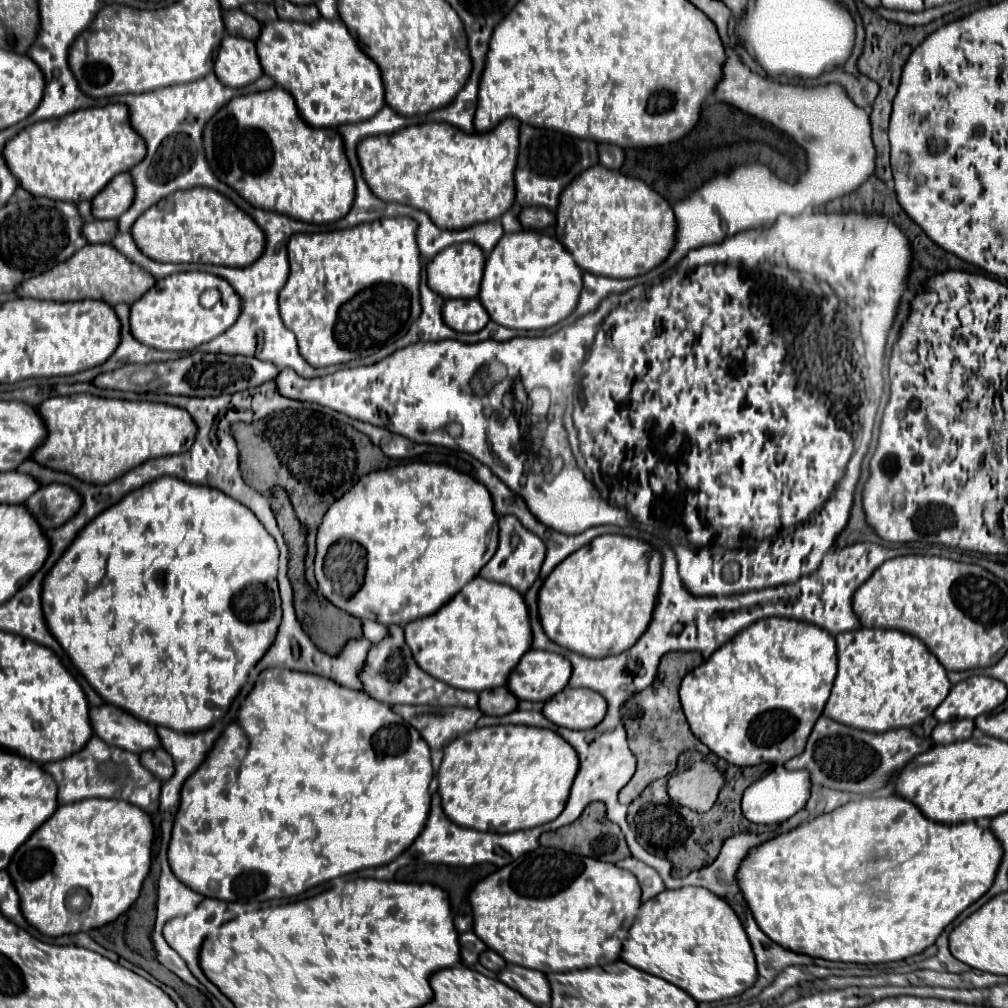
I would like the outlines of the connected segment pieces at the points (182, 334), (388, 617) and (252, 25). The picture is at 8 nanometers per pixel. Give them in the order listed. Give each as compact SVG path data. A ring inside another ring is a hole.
M182 272L158 280L154 288L150 288L138 302L134 302L130 324L134 338L142 344L156 350L186 352L224 334L232 324L236 324L240 308L240 296L224 278L210 272ZM208 288L218 288L222 292L222 300L214 308L204 308L200 304L200 294Z
M412 462L362 476L340 500L328 508L318 530L316 562L324 562L328 552L324 570L332 566L330 580L334 582L334 592L346 596L328 598L334 606L358 616L360 620L376 620L384 626L410 624L412 620L420 620L432 612L438 612L444 604L448 604L448 598L456 596L456 592L468 584L468 580L476 578L480 568L496 554L498 536L498 516L492 508L492 496L488 496L488 488L484 488L480 480L456 472L450 466Z
M230 10L224 14L224 24L228 34L232 36L242 36L246 40L254 40L260 34L260 24L246 12L242 10Z

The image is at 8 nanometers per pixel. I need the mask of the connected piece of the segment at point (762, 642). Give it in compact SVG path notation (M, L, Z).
M766 618L744 628L682 680L680 702L690 730L710 752L736 766L762 762L784 764L804 752L804 744L820 718L836 678L836 642L826 630L790 618Z

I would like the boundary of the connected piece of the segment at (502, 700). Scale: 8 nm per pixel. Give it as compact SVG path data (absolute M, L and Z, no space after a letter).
M508 688L484 690L480 692L480 710L488 716L506 716L518 708L518 700L508 692Z

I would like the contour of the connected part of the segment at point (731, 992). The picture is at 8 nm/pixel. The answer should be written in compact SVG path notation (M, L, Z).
M678 888L678 890L664 890L656 898L644 902L636 916L636 922L630 930L630 938L624 942L622 960L630 966L644 970L648 974L656 974L674 986L686 990L698 1002L716 1002L722 998L740 996L756 982L756 958L752 952L752 944L748 934L728 904L720 900L714 892L706 888Z

